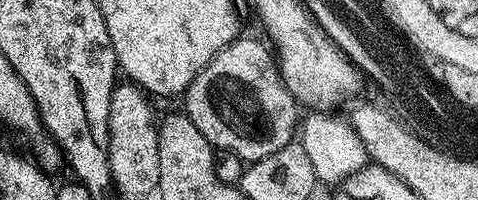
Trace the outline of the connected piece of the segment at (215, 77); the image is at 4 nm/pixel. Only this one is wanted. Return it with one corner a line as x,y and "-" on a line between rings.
238,38
232,40
223,50
219,50
219,54
215,54
215,58
211,58
209,65
189,83
189,87
183,93
184,100
183,111
191,118
191,122
195,122
199,134
203,134
203,138
207,138
207,142
213,145
214,149
231,150
235,154
239,154
239,158
246,162
262,160
263,158
267,158
267,154
275,154
275,150
283,150
283,146
294,143
295,137
299,132
299,115
297,116
298,101
295,99
293,93
290,92
289,85
282,80
281,70
274,53
272,51
268,52
257,40

